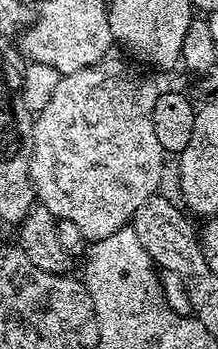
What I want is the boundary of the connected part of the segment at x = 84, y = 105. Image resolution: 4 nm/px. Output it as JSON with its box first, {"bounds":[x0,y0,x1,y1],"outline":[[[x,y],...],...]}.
{"bounds":[29,57,165,241],"outline":[[[106,57],[87,69],[79,69],[70,75],[62,75],[59,85],[55,85],[55,93],[51,97],[51,101],[47,101],[47,105],[43,105],[43,109],[36,112],[33,121],[33,152],[29,158],[29,180],[33,183],[36,202],[40,206],[46,207],[56,219],[72,221],[82,231],[83,237],[87,241],[111,237],[111,233],[128,226],[135,212],[160,190],[161,173],[158,167],[162,165],[163,158],[165,158],[165,152],[156,138],[152,120],[152,112],[155,109],[155,101],[160,95],[160,88],[123,60],[113,58]]]}

